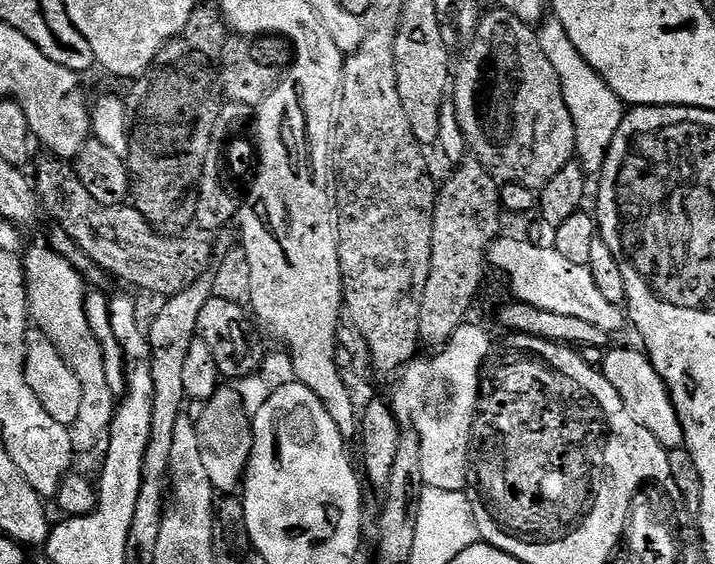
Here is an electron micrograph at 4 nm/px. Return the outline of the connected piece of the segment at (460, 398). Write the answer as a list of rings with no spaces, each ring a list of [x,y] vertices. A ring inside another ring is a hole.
[[[465,322],[456,329],[452,336],[444,341],[440,352],[433,360],[413,358],[404,365],[399,373],[396,385],[392,388],[390,403],[396,419],[407,422],[418,434],[422,446],[421,481],[427,487],[438,490],[465,491],[470,484],[470,473],[464,468],[464,449],[467,447],[468,425],[471,423],[473,404],[476,398],[476,382],[478,370],[482,369],[483,359],[493,341],[476,324]]]

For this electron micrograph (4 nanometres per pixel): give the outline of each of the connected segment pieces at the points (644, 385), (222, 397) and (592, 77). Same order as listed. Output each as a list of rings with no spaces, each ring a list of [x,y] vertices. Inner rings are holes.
[[[636,347],[637,349],[614,348],[604,353],[602,371],[606,382],[610,382],[614,390],[618,390],[618,398],[622,398],[629,414],[642,426],[646,426],[646,430],[650,430],[650,434],[658,438],[662,447],[669,450],[683,449],[684,431],[680,425],[674,402],[670,398],[670,390],[666,382],[662,382],[658,370],[654,370],[648,353],[639,347]]]
[[[232,386],[217,388],[209,400],[203,401],[200,416],[195,417],[198,446],[202,450],[202,463],[217,493],[232,492],[241,487],[244,471],[252,453],[252,416],[244,407],[244,399]],[[228,387],[228,388],[227,388]]]
[[[554,18],[545,19],[539,25],[538,35],[542,50],[546,53],[546,58],[550,58],[550,66],[554,66],[560,79],[562,94],[566,98],[570,116],[574,118],[576,156],[579,163],[583,164],[585,172],[598,174],[604,168],[610,144],[614,142],[614,136],[618,134],[618,126],[622,126],[626,105],[618,98],[618,94],[614,94],[614,90],[610,90],[606,81],[589,66],[586,58],[578,54],[562,22]]]

